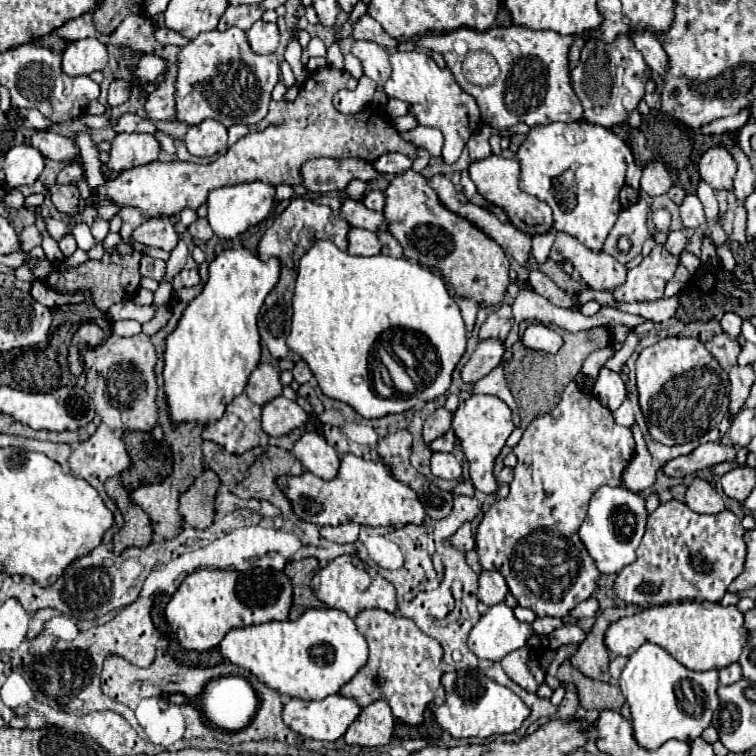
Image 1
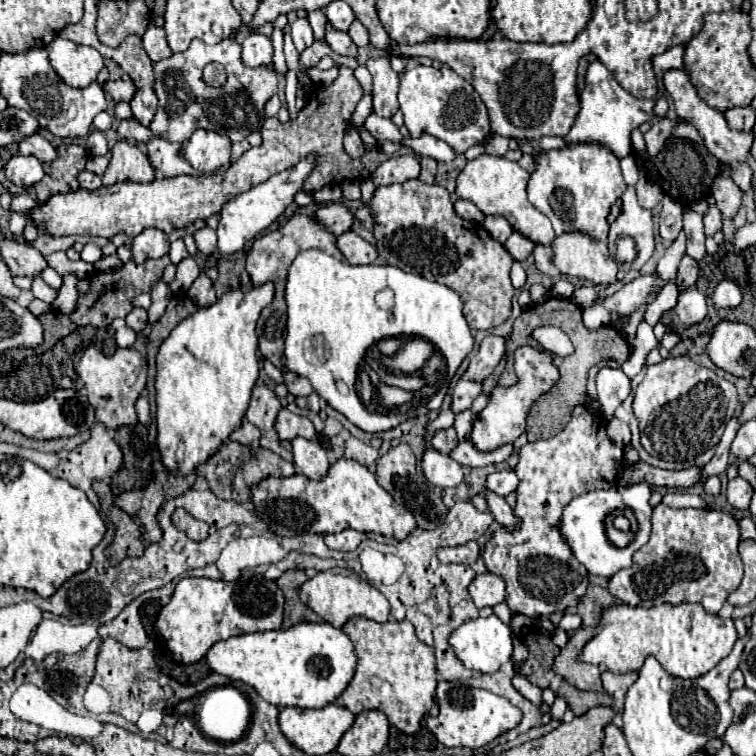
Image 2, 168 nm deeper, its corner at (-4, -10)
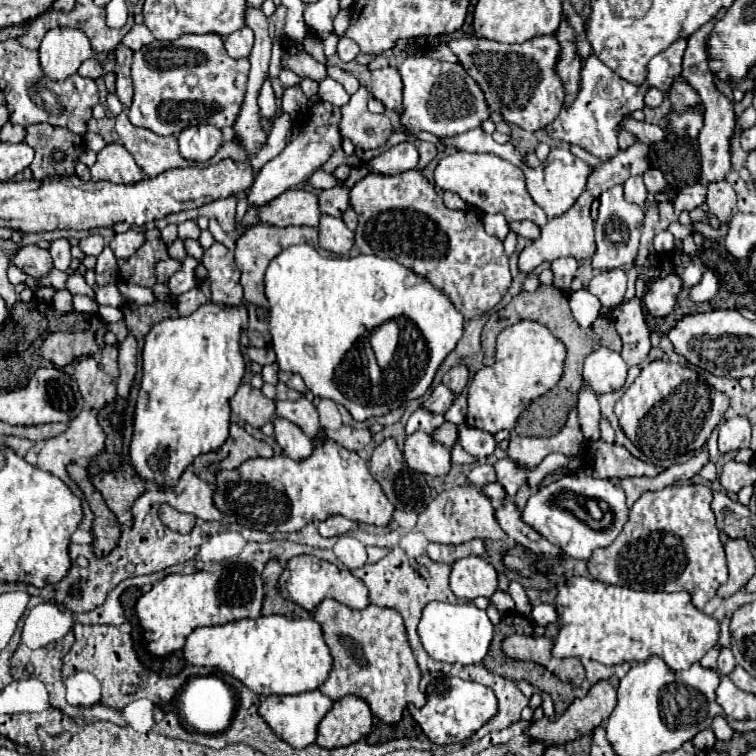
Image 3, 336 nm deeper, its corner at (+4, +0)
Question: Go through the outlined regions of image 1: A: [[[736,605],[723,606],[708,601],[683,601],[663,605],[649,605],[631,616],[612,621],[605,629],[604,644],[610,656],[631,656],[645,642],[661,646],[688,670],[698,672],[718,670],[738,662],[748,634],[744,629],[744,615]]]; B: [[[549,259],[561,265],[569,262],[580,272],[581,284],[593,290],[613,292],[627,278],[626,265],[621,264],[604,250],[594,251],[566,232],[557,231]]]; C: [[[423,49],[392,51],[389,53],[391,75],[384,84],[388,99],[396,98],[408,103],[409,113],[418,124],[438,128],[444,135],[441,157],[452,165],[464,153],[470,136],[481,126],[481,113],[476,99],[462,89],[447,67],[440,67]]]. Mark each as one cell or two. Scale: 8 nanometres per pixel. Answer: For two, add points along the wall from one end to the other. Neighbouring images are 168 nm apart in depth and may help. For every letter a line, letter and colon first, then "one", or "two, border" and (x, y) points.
A: one
B: one
C: one

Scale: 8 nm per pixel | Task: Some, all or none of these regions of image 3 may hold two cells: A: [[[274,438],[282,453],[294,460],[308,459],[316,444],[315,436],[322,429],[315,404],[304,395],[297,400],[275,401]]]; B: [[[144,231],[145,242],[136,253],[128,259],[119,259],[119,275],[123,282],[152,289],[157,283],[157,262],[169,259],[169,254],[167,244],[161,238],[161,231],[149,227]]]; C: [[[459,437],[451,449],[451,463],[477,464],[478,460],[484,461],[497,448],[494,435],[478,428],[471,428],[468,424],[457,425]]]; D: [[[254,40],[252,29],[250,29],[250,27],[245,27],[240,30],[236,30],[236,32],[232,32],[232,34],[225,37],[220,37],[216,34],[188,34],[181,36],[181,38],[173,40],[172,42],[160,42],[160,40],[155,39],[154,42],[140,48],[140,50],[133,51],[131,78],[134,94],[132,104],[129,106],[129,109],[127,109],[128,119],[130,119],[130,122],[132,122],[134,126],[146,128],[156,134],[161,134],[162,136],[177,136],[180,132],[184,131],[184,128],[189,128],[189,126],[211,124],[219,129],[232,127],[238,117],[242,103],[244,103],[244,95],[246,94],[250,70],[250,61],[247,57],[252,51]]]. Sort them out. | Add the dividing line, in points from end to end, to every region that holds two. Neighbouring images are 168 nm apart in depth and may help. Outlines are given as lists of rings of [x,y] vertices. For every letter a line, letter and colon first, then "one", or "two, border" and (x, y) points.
A: two, border (275, 417), (289, 419), (313, 440)
B: one
C: two, border (458, 440), (461, 447), (477, 460)
D: two, border (223, 37), (223, 47), (232, 57), (246, 58)

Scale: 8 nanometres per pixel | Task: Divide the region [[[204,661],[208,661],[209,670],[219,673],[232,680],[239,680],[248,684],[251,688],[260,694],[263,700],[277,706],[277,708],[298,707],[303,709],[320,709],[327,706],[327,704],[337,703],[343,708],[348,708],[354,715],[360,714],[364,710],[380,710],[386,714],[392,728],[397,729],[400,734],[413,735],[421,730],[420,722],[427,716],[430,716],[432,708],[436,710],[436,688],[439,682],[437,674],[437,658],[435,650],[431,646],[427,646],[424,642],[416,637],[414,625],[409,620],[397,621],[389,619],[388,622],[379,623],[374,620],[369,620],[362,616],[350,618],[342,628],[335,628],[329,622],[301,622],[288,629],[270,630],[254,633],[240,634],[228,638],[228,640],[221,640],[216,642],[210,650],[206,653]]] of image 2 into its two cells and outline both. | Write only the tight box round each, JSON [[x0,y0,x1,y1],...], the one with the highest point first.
[[336,616,439,735],[206,622,357,709]]

